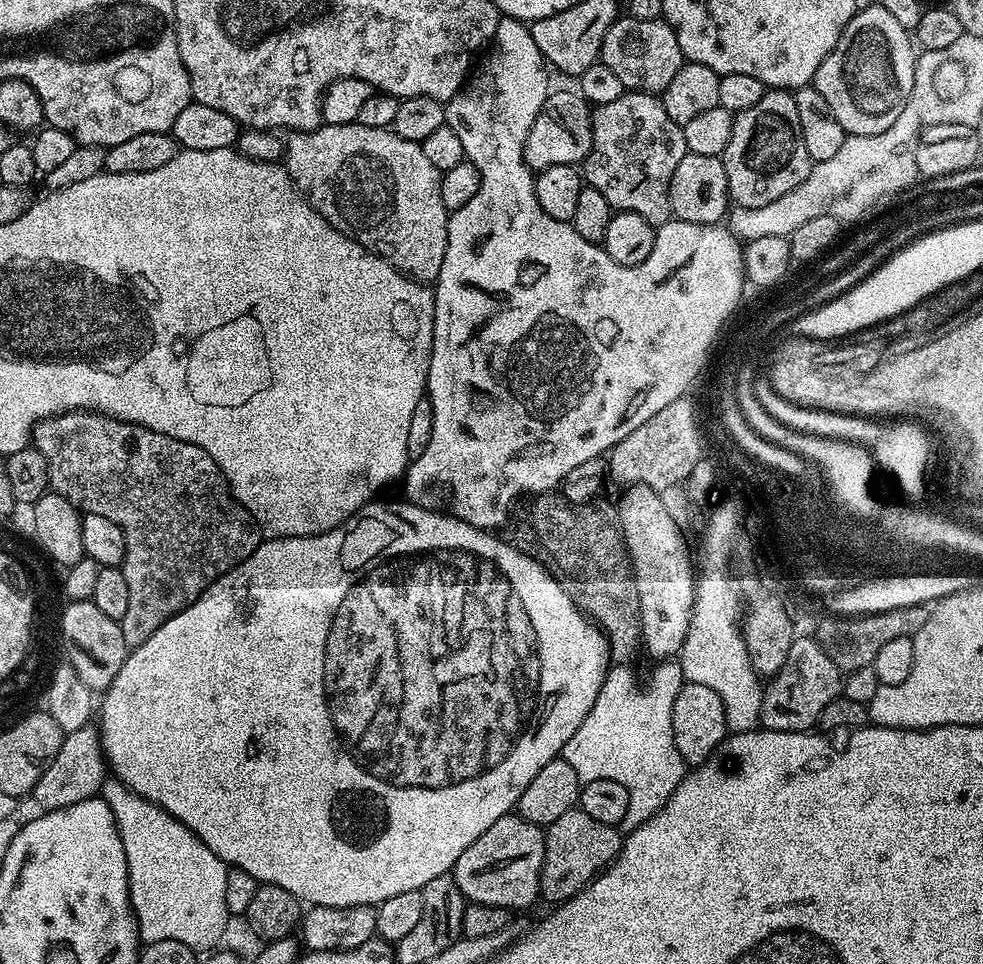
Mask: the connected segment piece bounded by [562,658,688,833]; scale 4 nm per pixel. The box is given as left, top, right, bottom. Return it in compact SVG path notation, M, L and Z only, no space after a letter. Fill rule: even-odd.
M673 658L657 663L656 672L644 687L630 667L632 666L628 664L616 664L609 669L607 678L599 688L594 706L567 742L562 753L562 758L573 766L581 783L585 784L592 780L612 780L625 787L628 798L627 812L626 818L620 825L625 833L640 828L664 806L670 794L677 789L688 773L688 766L674 744L673 734L674 700L678 696L678 690L686 682L679 659Z

